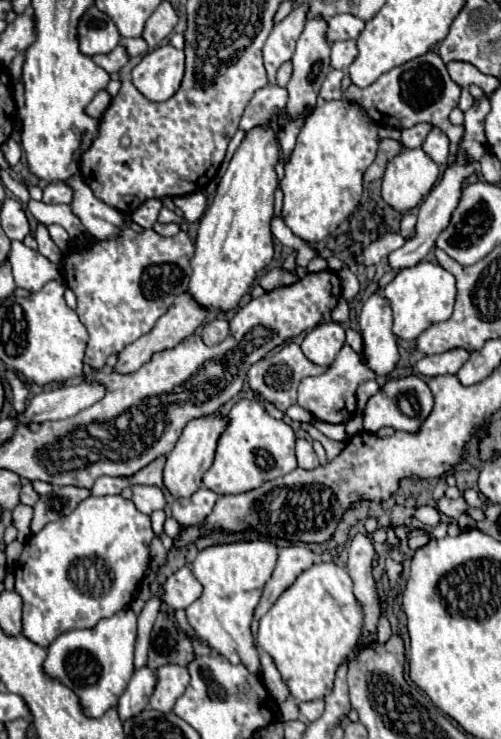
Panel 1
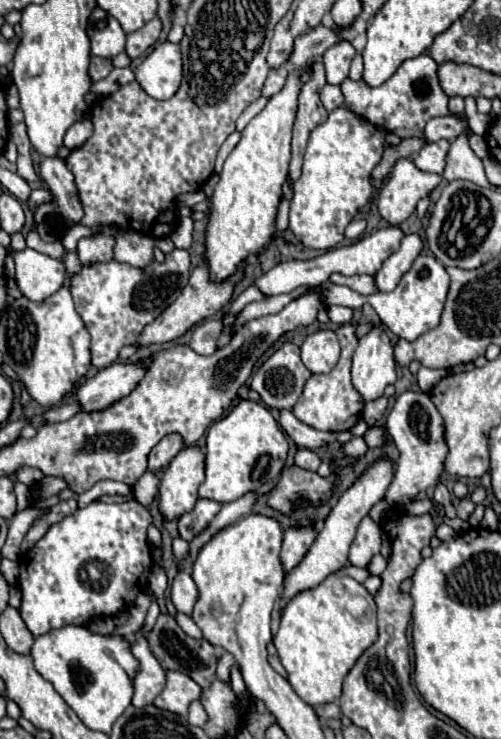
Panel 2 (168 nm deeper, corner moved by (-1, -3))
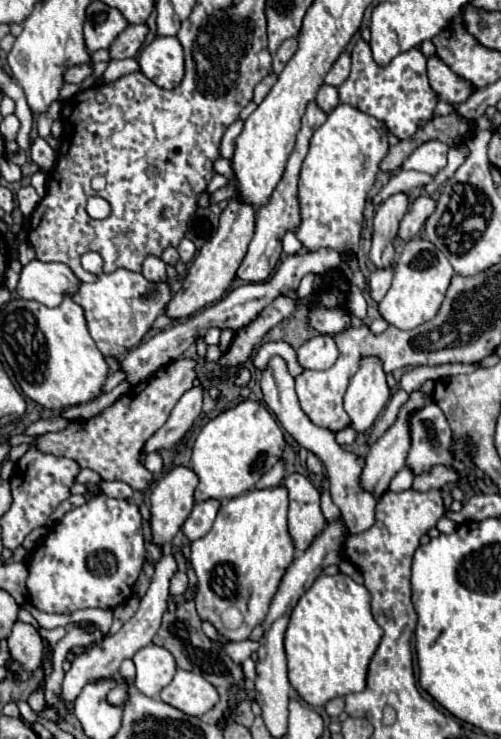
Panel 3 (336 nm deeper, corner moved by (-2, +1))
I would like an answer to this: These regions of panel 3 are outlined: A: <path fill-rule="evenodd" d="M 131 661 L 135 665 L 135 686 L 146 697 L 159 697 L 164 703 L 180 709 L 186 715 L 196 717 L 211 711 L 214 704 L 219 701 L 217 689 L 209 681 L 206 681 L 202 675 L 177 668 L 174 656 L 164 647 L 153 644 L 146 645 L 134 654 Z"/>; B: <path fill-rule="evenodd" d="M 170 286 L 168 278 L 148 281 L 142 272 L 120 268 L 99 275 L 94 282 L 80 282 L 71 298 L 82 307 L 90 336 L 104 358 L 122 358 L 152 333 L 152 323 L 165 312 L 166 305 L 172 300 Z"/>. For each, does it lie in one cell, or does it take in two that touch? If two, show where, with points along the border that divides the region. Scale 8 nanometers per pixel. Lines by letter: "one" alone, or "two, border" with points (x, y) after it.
A: two, border (177, 668), (171, 680), (158, 693), (158, 696)
B: one

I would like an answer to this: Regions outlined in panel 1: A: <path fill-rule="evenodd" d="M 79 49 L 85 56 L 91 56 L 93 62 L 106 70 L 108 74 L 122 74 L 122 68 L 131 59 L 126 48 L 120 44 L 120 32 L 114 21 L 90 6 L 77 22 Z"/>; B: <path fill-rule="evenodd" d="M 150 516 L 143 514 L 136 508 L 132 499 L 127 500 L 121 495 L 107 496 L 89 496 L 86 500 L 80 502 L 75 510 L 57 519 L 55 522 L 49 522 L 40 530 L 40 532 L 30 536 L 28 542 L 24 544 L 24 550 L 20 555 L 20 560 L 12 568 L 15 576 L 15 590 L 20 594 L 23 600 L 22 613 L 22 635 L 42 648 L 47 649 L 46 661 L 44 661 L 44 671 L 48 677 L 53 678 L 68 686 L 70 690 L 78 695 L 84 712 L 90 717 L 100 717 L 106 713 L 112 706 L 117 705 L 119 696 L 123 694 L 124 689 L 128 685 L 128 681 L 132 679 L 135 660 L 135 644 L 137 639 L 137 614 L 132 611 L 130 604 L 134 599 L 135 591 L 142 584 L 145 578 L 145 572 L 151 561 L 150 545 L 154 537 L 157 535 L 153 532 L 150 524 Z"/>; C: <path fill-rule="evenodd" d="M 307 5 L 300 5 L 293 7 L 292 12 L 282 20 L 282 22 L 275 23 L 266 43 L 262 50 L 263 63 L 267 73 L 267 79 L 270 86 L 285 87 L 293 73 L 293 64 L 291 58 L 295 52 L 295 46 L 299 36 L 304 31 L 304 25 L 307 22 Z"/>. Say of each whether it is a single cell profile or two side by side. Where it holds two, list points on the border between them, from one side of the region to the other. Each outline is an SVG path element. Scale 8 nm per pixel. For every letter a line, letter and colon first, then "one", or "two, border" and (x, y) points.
A: two, border (119, 43), (108, 53), (95, 54), (91, 57)
B: two, border (128, 607), (124, 607), (100, 619), (91, 627), (70, 629), (61, 633), (46, 648)
C: two, border (290, 61), (286, 61), (277, 70), (275, 75), (277, 84)

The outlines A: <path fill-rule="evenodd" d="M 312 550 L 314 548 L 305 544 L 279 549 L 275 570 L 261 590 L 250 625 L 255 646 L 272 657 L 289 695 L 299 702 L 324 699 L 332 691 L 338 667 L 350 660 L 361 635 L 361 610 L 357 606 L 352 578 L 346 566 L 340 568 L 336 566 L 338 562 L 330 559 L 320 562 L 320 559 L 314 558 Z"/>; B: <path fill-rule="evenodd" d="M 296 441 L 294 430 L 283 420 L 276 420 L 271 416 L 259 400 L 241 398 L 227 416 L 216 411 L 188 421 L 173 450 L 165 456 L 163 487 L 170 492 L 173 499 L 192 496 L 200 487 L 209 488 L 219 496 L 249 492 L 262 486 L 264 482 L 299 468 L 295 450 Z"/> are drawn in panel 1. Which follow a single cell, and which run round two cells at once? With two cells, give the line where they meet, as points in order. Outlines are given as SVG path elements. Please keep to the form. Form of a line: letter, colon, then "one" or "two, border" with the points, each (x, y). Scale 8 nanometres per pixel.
A: two, border (316, 559), (259, 618), (254, 636)
B: two, border (228, 415), (229, 421), (217, 440), (212, 463), (202, 476), (203, 486)

